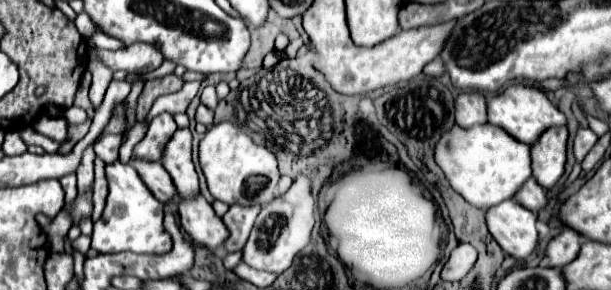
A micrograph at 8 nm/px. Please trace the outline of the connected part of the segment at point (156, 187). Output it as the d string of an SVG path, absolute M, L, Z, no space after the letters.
M130 159L130 163L134 165L142 181L148 185L148 189L154 193L154 197L160 199L164 205L176 197L176 185L172 185L172 177L162 163L134 161L134 159Z

